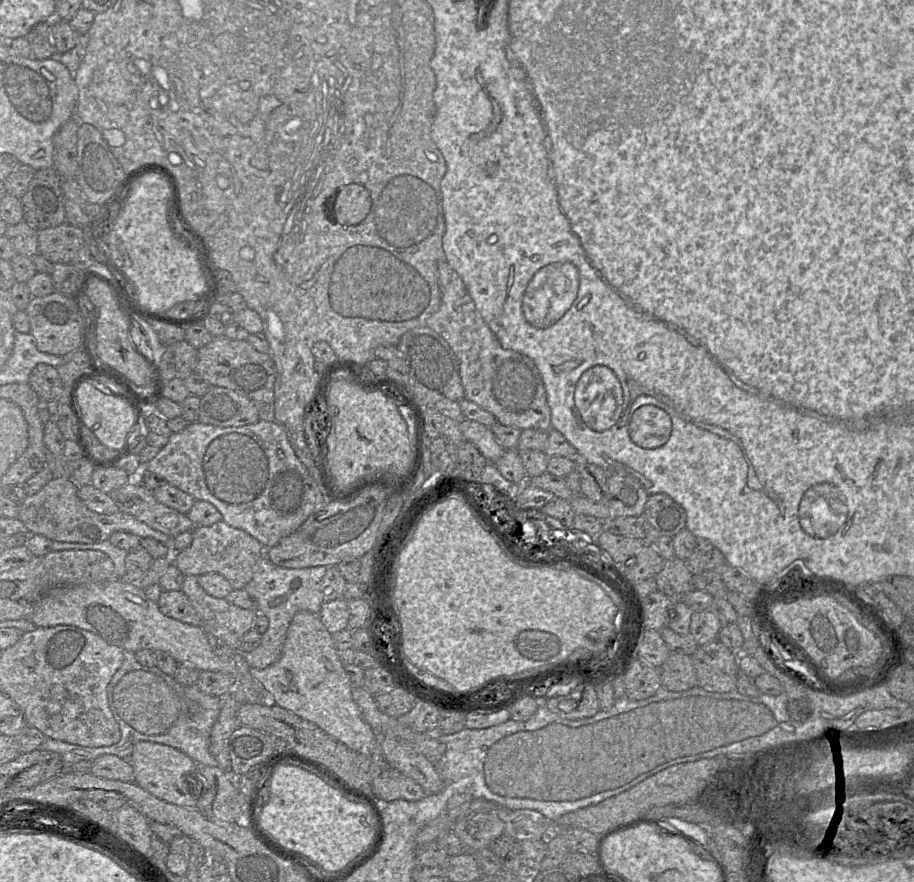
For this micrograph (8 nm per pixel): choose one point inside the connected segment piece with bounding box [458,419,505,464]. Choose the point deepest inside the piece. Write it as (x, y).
(481, 436)

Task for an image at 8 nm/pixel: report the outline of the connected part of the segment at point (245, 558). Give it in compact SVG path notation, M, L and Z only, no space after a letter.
M223 520L210 526L195 526L192 534L191 545L171 555L171 563L185 576L218 573L229 581L233 589L244 589L252 579L258 561L265 555L266 549L257 539Z

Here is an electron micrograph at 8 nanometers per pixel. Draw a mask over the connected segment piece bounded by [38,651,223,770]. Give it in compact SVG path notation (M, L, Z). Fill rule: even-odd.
M124 651L124 662L108 684L107 699L121 733L116 744L83 747L46 737L38 750L58 753L64 762L64 770L70 770L76 762L93 761L102 755L115 755L129 760L137 742L150 741L178 749L198 765L217 766L217 761L209 750L209 739L220 713L222 697L202 692L196 683L182 686L157 666L143 666L136 660L134 653Z

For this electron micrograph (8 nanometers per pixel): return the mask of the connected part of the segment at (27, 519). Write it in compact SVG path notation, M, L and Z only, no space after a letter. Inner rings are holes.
M55 477L36 494L27 496L19 505L18 519L30 534L42 535L52 541L93 544L108 540L116 531L127 532L139 538L152 537L170 546L171 540L130 514L118 511L114 514L99 514L90 510L78 496L78 485L69 477Z

